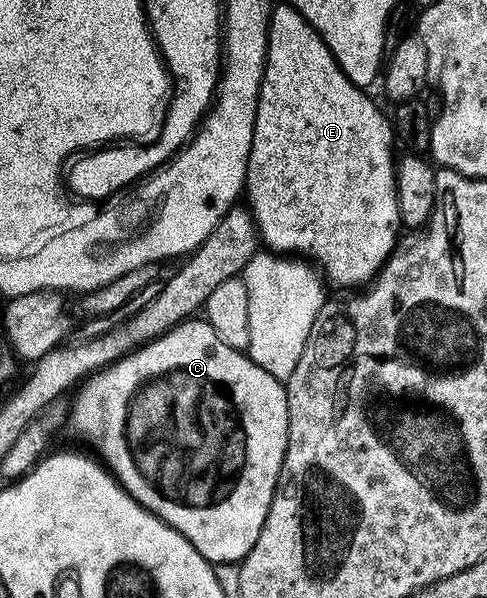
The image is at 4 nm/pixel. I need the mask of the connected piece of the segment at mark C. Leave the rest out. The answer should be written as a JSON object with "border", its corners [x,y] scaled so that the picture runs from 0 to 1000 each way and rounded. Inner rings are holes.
{"border":[[[405,533],[376,535],[322,567],[287,577],[263,594],[232,604],[207,620],[181,630],[156,651],[158,664],[152,666],[150,684],[142,689],[142,716],[162,734],[177,736],[185,742],[181,747],[205,764],[216,781],[263,819],[265,829],[277,833],[277,839],[285,839],[343,880],[376,893],[376,900],[384,900],[384,906],[392,906],[392,913],[400,913],[400,920],[409,920],[409,926],[417,926],[421,936],[439,946],[478,941],[485,945],[501,936],[515,913],[524,913],[524,900],[532,900],[532,886],[540,886],[540,873],[552,858],[561,828],[573,814],[577,781],[593,737],[589,659],[579,637],[548,625],[548,619],[540,619],[540,612],[526,609],[497,584],[466,579],[466,572],[441,554],[435,542],[419,533],[413,533],[415,537]]]}

